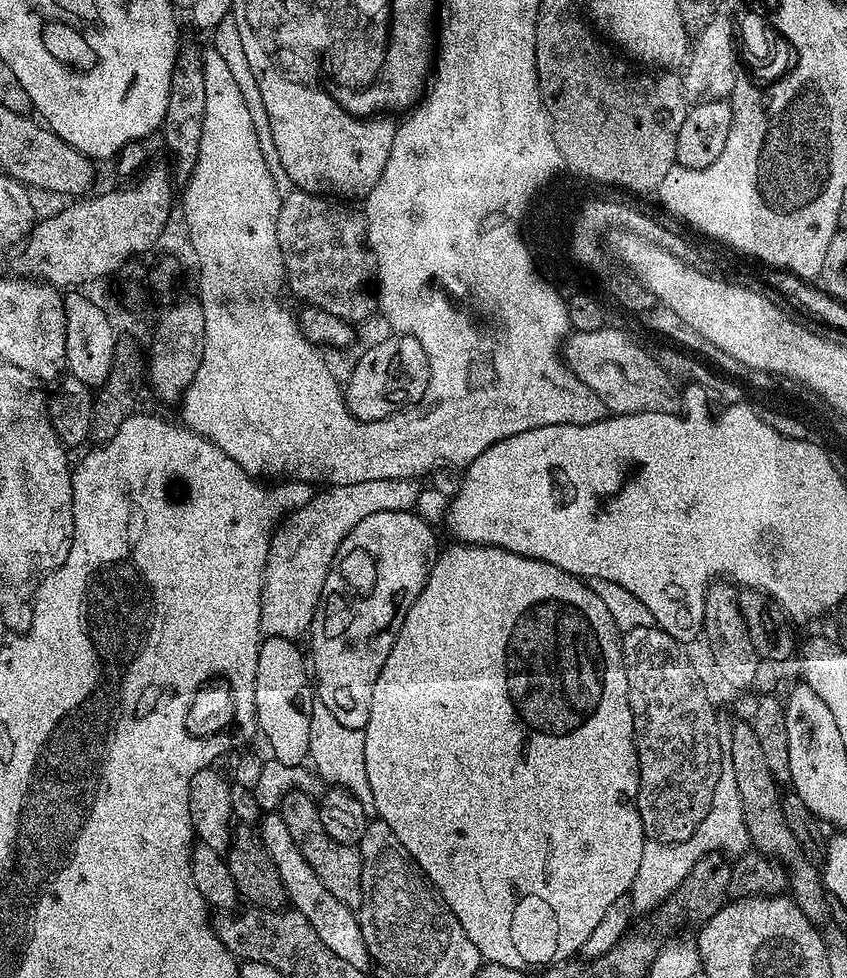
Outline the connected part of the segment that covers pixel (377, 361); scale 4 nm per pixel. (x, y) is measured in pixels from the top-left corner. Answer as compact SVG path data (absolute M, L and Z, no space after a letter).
M399 334L389 335L389 340L380 340L360 356L360 361L348 376L348 388L343 389L344 403L354 418L365 422L387 420L417 404L428 385L430 366L426 350L414 338Z

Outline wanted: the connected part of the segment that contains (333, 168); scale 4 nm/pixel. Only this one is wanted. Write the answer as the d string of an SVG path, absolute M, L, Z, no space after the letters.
M246 44L246 62L250 62L250 74L254 74L254 82L258 82L262 102L266 105L266 114L270 117L270 134L274 134L278 162L282 162L282 170L286 170L293 189L313 192L316 196L325 198L339 198L344 202L360 202L367 198L370 190L374 190L378 178L382 178L382 170L386 170L386 158L390 158L390 146L394 146L396 131L388 128L388 124L358 124L344 116L324 96L281 80L259 46Z

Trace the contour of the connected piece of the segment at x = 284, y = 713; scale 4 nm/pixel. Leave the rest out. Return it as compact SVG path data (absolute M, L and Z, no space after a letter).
M269 636L261 639L258 654L258 674L254 690L254 707L256 707L256 724L264 731L268 739L271 759L282 762L282 766L299 768L309 759L310 750L310 718L312 717L312 702L314 699L314 684L310 679L310 668L306 656L300 653L301 645L295 640L274 638Z

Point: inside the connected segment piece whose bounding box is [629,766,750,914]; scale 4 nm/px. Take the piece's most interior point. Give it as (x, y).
(663, 867)

